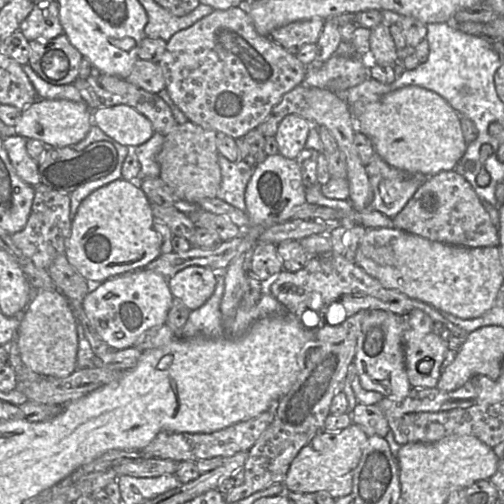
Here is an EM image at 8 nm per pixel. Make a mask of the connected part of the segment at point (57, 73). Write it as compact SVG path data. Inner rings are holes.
M64 33L51 40L29 42L28 65L41 79L53 85L73 84L79 78L82 59Z

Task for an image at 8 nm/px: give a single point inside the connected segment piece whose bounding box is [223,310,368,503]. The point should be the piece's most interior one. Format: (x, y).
(300, 415)

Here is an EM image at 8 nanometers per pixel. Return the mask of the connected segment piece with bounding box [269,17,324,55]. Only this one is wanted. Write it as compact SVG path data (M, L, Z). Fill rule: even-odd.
M314 17L277 28L271 32L269 37L285 50L296 55L303 46L317 43L323 27L324 19Z

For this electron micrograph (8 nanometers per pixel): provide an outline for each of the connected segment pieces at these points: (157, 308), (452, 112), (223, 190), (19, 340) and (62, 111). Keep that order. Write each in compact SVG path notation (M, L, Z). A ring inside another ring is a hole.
M139 269L90 285L83 309L99 336L114 350L133 347L147 330L163 325L174 296L168 279L149 269Z
M411 85L367 104L360 115L355 117L355 131L366 135L371 140L375 152L390 166L407 173L433 176L440 172L455 171L466 151L467 143L463 137L460 119L458 112L439 94Z
M219 154L222 180L216 198L246 211L245 191L253 174L253 167L244 160L231 162Z
M58 290L34 292L20 316L15 341L22 362L40 376L65 378L77 370L76 318L68 299Z
M38 99L21 111L15 135L35 139L46 147L68 147L83 140L92 126L92 111L84 102Z

